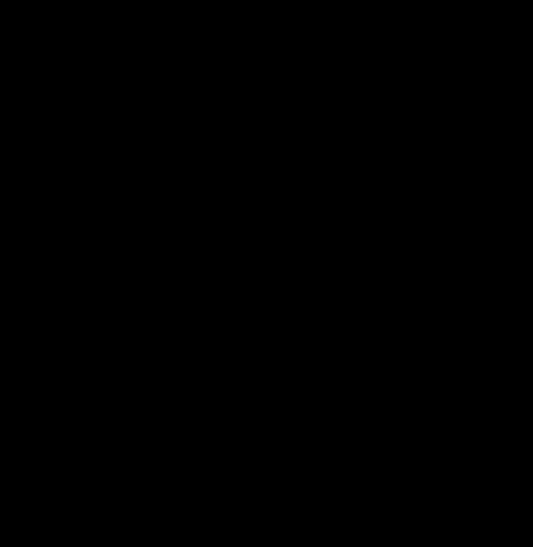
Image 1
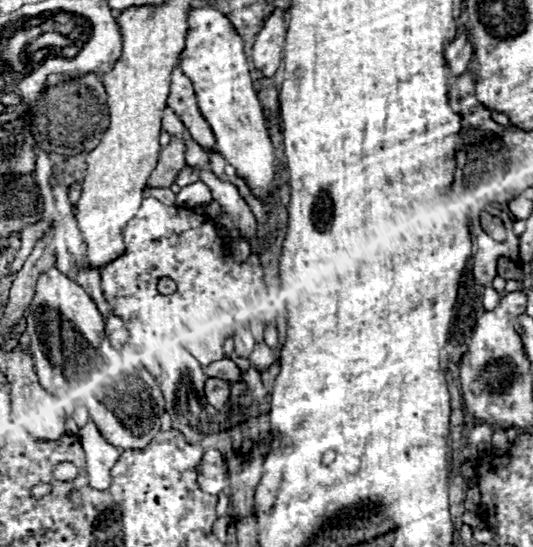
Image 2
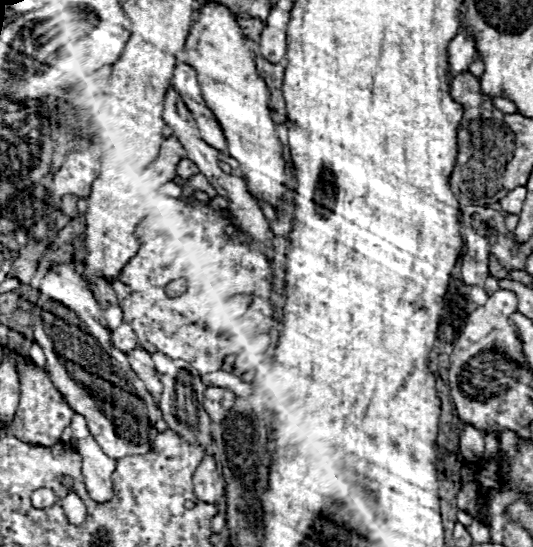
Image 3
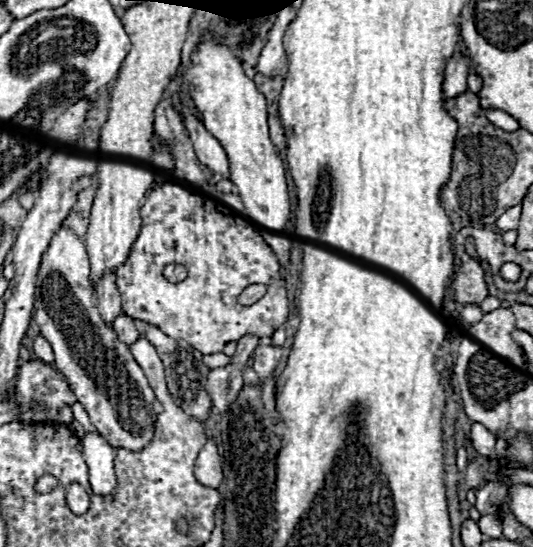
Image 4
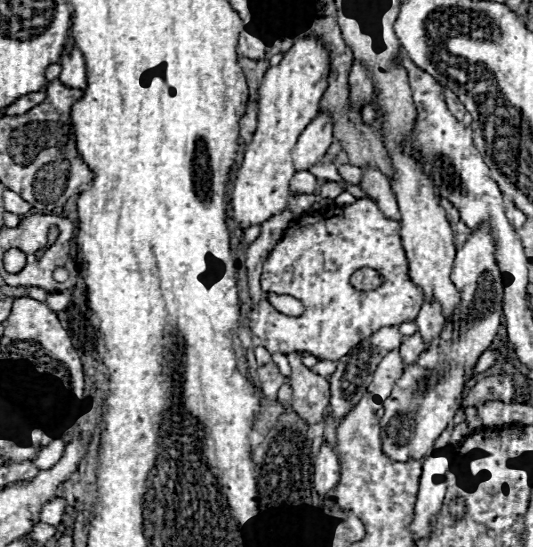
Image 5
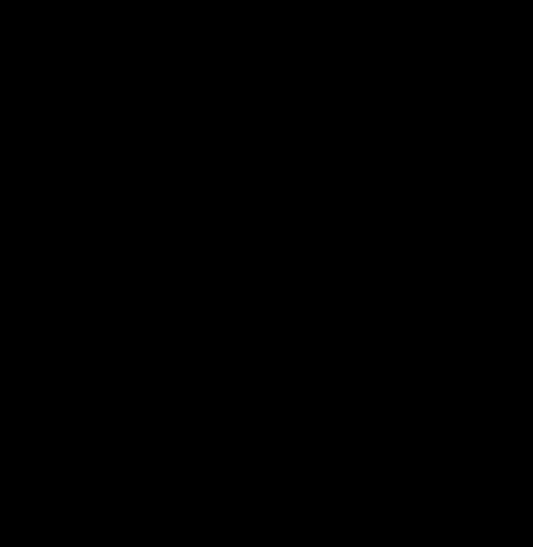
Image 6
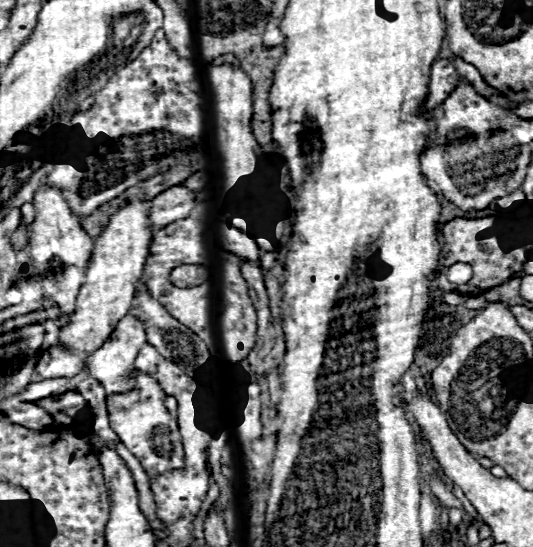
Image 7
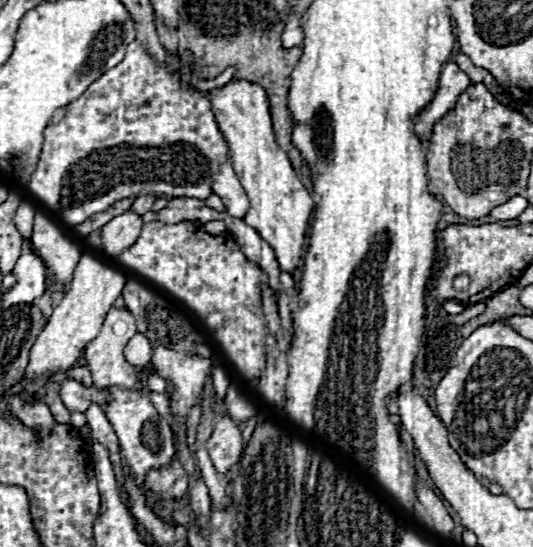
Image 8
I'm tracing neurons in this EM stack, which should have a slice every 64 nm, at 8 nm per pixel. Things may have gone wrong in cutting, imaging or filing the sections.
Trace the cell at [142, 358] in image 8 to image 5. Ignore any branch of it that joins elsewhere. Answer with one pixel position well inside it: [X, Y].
[411, 347]

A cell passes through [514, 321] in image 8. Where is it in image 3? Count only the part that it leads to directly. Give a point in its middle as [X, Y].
[530, 304]

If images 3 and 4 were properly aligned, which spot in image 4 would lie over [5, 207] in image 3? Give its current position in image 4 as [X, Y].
[13, 180]

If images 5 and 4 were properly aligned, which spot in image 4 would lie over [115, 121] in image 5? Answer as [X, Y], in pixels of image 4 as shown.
[411, 132]

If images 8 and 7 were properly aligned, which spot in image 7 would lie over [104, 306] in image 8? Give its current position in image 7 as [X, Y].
[112, 321]

